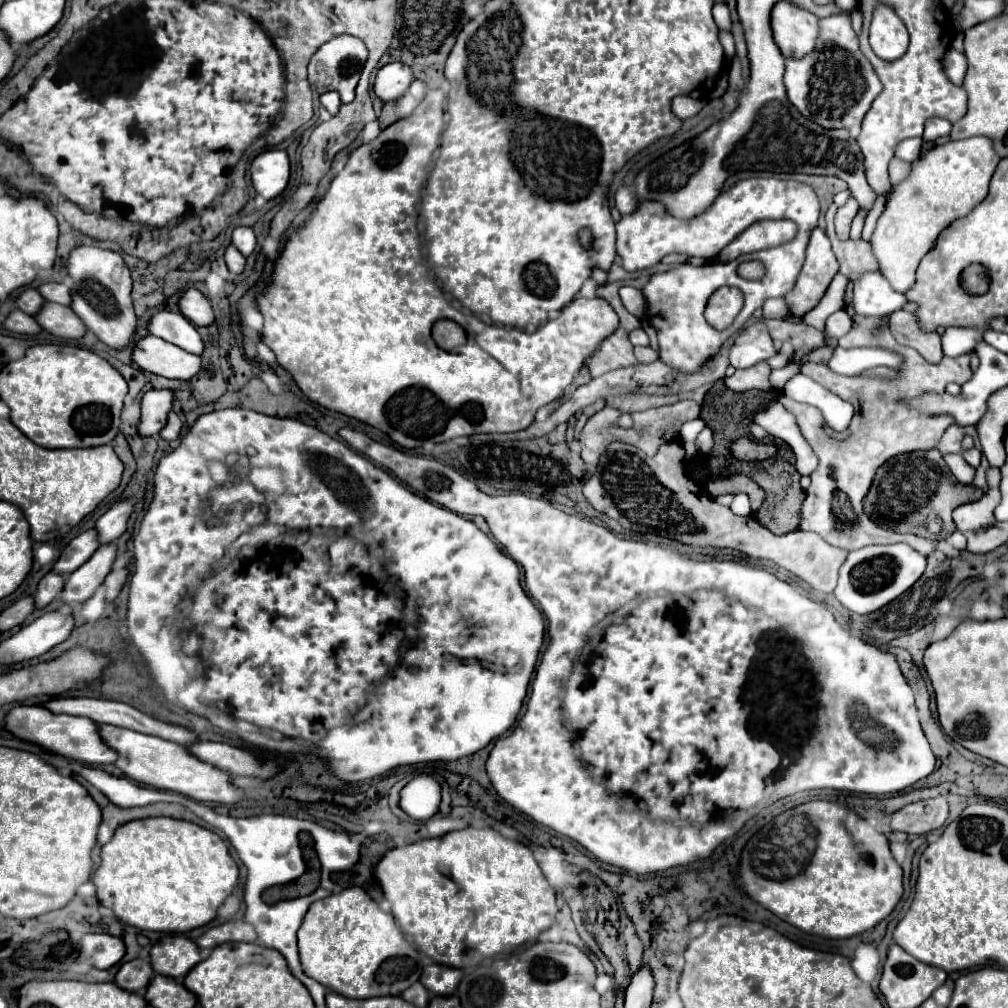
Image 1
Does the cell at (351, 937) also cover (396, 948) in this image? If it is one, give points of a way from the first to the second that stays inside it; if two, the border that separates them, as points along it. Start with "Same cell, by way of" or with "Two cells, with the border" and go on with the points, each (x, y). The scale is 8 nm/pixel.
Same cell, by way of (376, 941)

